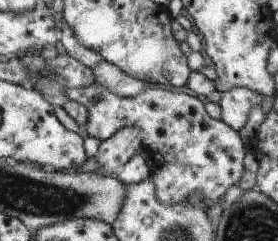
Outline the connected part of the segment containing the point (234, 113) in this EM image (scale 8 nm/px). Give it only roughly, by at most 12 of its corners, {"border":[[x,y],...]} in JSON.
{"border":[[248,87],[222,92],[222,121],[233,130],[246,124],[262,96]]}

